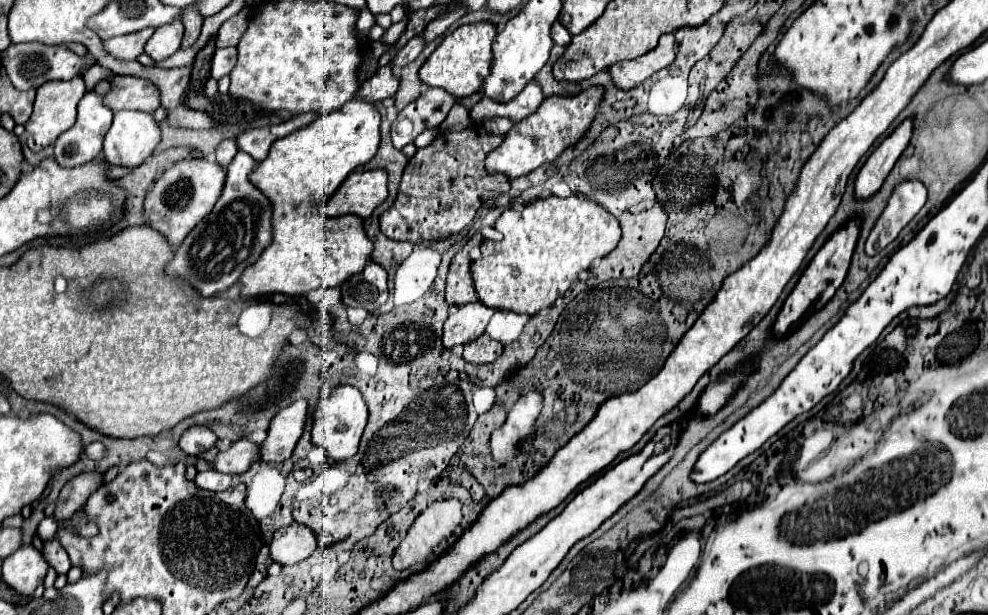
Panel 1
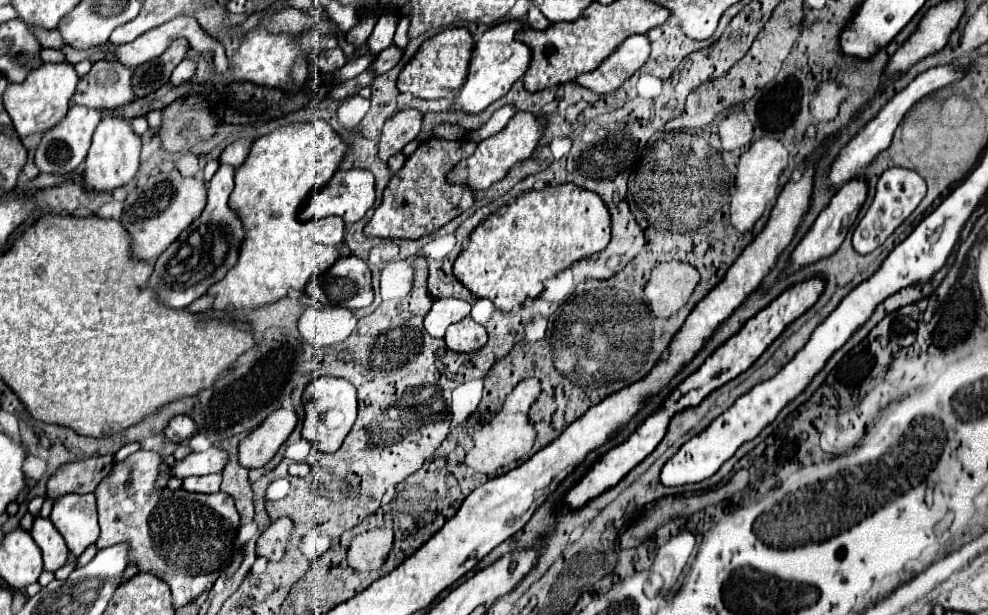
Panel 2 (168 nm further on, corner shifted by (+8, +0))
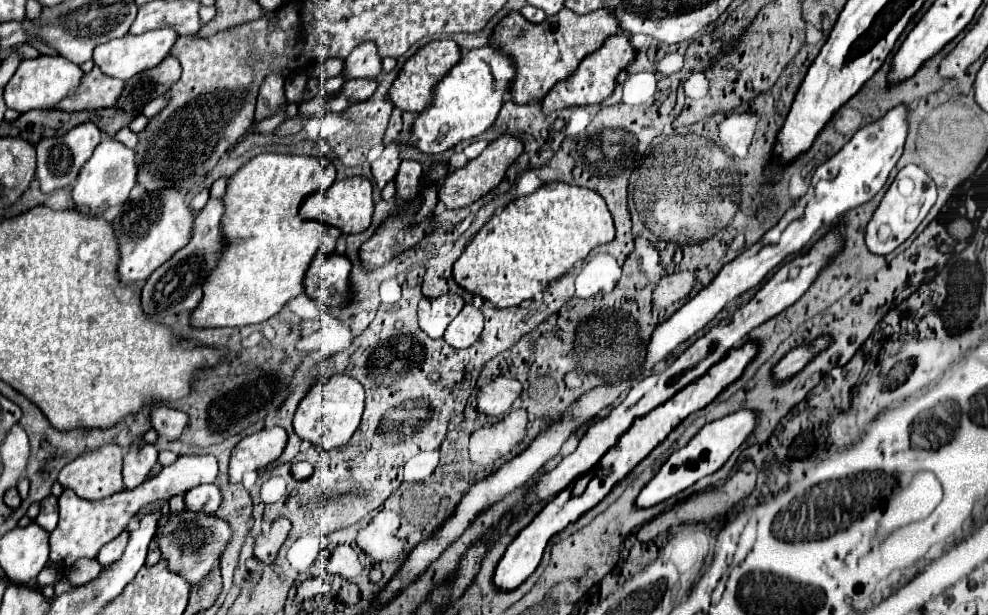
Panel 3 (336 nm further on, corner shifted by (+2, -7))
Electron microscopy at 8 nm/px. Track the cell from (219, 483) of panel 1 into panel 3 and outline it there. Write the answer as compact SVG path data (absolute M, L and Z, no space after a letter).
M202 484L184 494L184 502L194 512L214 514L222 504L222 492L218 484Z

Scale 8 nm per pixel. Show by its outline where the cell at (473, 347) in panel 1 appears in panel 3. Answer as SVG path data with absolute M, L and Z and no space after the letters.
M466 304L462 308L462 314L458 314L458 318L454 318L454 322L450 322L450 326L446 328L444 340L458 350L470 348L480 338L482 330L484 330L482 312L472 304Z

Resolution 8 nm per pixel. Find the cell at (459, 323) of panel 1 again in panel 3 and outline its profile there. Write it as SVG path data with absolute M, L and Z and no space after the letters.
M446 294L430 300L428 310L418 310L420 328L434 340L442 338L448 324L462 312L464 300L458 294Z

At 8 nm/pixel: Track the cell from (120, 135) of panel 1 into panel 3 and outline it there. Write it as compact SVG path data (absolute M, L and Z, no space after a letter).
M104 136L102 142L96 146L92 158L86 162L84 170L80 172L74 188L72 188L72 198L78 206L78 210L84 210L86 214L100 216L104 214L110 206L124 204L130 196L130 190L136 184L138 176L138 164L136 164L136 152L132 148L122 146L116 138Z

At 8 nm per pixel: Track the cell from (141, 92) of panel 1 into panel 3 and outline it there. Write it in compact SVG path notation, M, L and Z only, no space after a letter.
M98 66L92 68L90 74L84 74L82 86L58 106L58 110L66 112L78 112L78 110L100 110L110 108L118 102L120 94L124 90L124 82L118 78L106 76Z

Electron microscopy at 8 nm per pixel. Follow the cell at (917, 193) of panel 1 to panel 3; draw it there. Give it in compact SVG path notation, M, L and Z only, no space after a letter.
M914 164L904 166L898 172L898 176L894 178L894 182L890 184L890 188L886 190L886 194L884 194L882 202L878 204L872 220L868 222L866 248L878 256L890 254L894 248L898 248L904 240L910 238L910 234L920 226L920 222L926 218L928 210L934 206L934 202L936 202L934 180L930 180L930 176Z

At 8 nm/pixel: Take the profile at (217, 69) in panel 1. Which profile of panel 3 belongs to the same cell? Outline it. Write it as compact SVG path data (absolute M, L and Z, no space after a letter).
M160 96L160 98L156 98L154 102L148 102L142 112L144 112L148 118L154 118L154 116L160 114L166 106L168 106L168 96Z

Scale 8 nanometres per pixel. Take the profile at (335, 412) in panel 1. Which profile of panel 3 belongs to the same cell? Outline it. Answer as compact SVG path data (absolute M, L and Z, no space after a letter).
M332 376L332 378L322 378L312 386L312 390L302 398L296 416L294 416L294 432L302 438L308 440L324 450L334 450L350 442L352 434L360 426L364 410L364 386L358 384L350 376Z

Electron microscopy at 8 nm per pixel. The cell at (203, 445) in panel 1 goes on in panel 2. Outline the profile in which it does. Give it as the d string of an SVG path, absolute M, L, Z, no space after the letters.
M176 415L170 419L168 427L164 429L164 435L174 441L174 443L182 443L184 439L192 437L196 433L196 425L188 415Z

